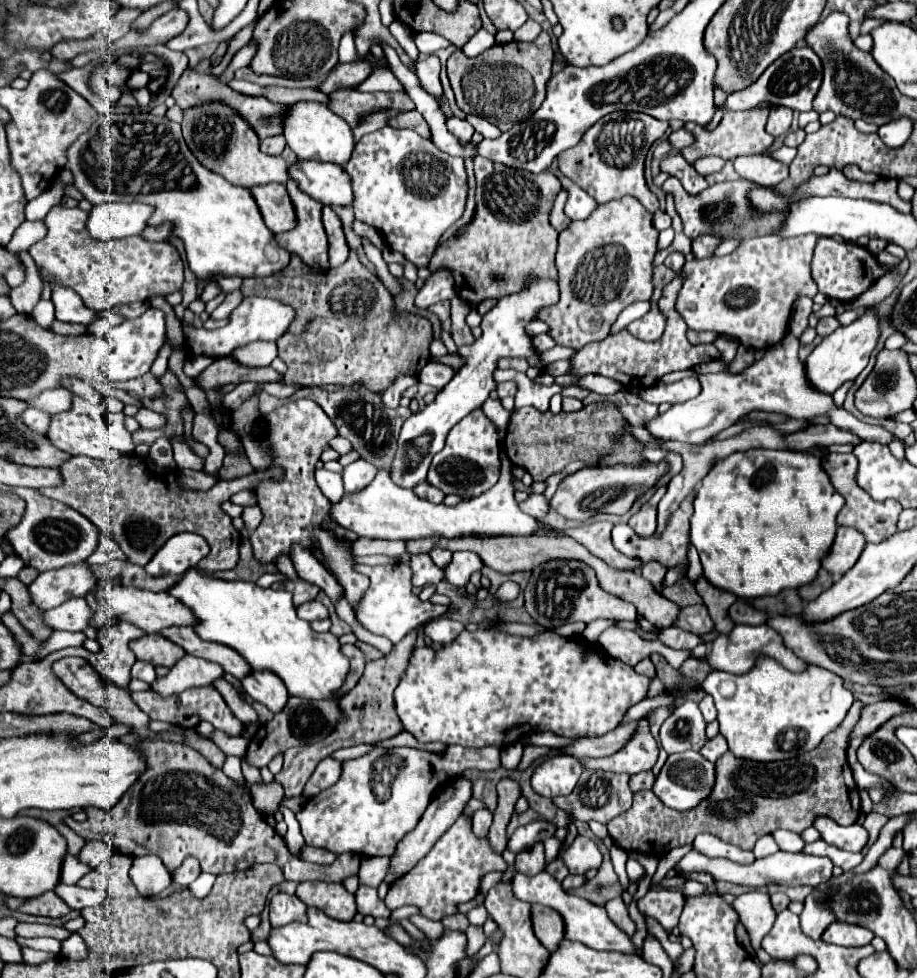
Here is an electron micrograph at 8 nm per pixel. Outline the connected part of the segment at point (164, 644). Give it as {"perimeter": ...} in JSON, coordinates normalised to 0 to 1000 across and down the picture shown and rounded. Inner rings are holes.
{"perimeter":[[[171,648],[154,650],[154,652],[145,654],[141,658],[141,663],[145,665],[149,675],[162,677],[167,681],[182,681],[182,683],[186,683],[193,677],[193,673],[197,673],[202,669],[193,658],[189,658],[180,650],[171,650]]]}

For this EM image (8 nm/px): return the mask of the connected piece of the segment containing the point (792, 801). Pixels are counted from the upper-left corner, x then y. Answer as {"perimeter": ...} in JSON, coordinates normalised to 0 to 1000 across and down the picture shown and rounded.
{"perimeter":[[[932,716],[919,740],[900,753],[893,765],[863,777],[834,781],[821,777],[815,779],[793,767],[791,773],[780,779],[782,800],[778,802],[773,818],[760,826],[754,826],[751,830],[736,830],[734,826],[723,824],[710,808],[692,810],[690,824],[662,843],[666,857],[679,869],[697,869],[708,875],[723,875],[736,865],[751,863],[764,851],[773,851],[810,869],[821,869],[821,863],[828,855],[841,853],[847,847],[876,851],[893,832],[904,834],[919,845],[935,840],[939,820],[935,802],[930,800],[928,783],[924,779],[924,763],[941,724],[943,720]]]}

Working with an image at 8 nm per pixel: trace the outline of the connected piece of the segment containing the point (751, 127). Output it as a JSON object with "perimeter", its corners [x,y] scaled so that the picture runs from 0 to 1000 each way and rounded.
{"perimeter":[[[823,108],[819,112],[793,112],[788,117],[786,125],[782,127],[782,131],[778,131],[778,133],[749,125],[747,133],[758,139],[758,145],[749,151],[743,151],[740,157],[751,168],[756,168],[760,162],[767,162],[767,160],[784,160],[788,164],[799,164],[802,160],[808,160],[808,157],[834,157],[845,143],[843,139],[839,139],[834,135],[839,112],[841,112],[841,108]]]}

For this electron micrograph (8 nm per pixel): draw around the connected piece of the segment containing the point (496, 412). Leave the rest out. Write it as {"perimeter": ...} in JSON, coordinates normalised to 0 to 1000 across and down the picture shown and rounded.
{"perimeter":[[[538,407],[529,409],[527,415],[525,415],[525,419],[529,419],[531,427],[533,427],[540,436],[544,436],[544,438],[553,438],[553,436],[555,436],[555,421],[546,415],[544,409],[538,409]]]}

